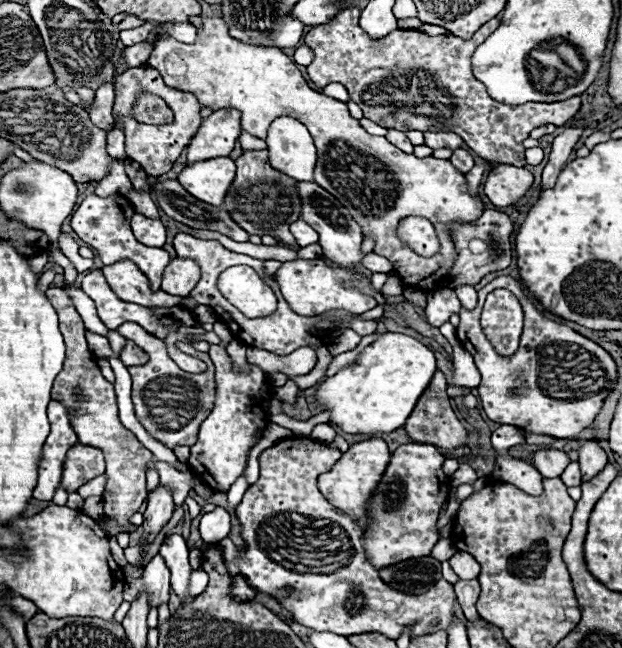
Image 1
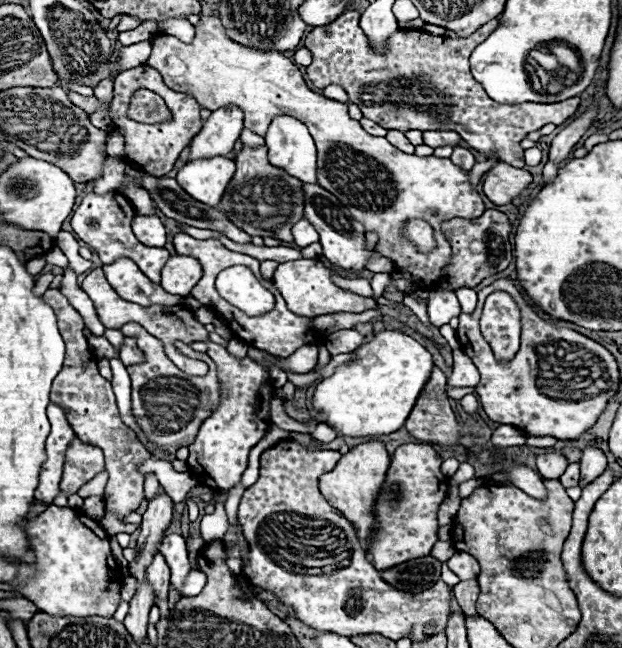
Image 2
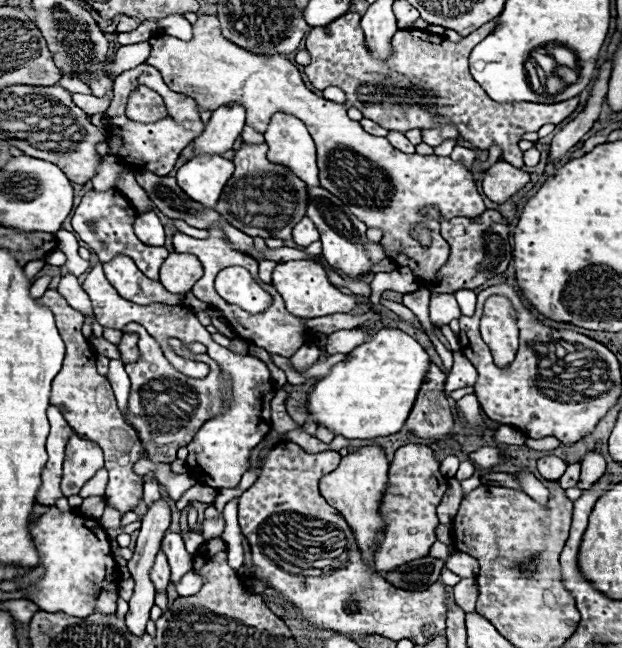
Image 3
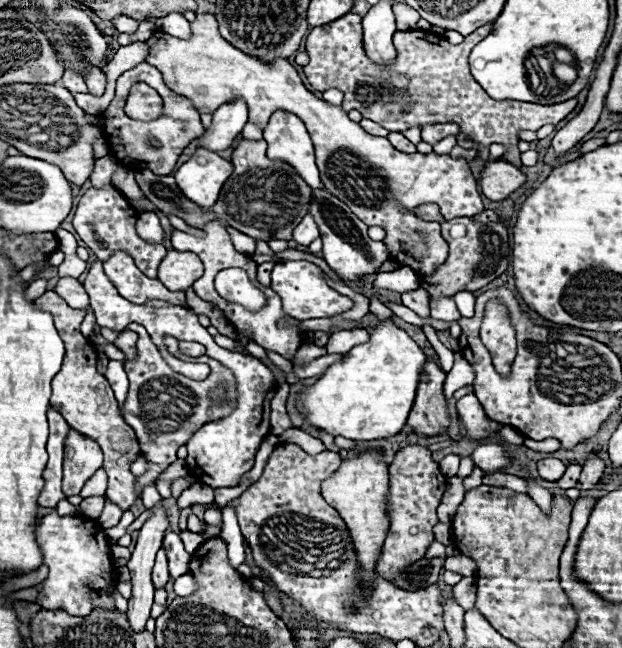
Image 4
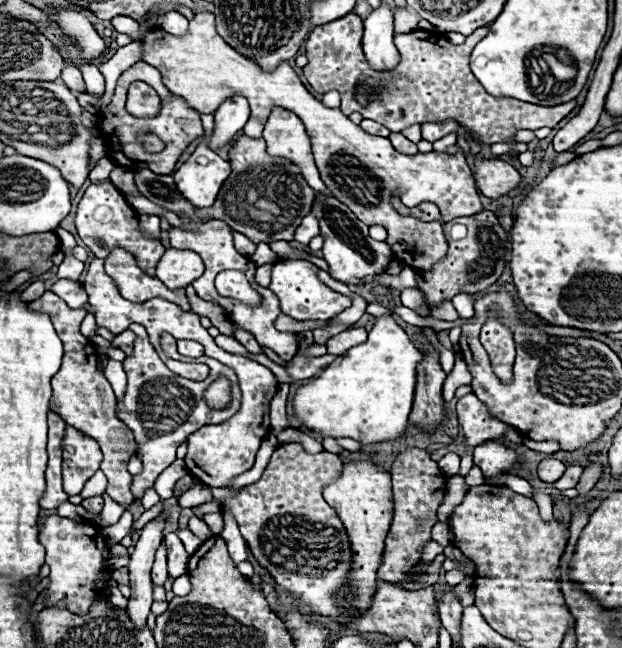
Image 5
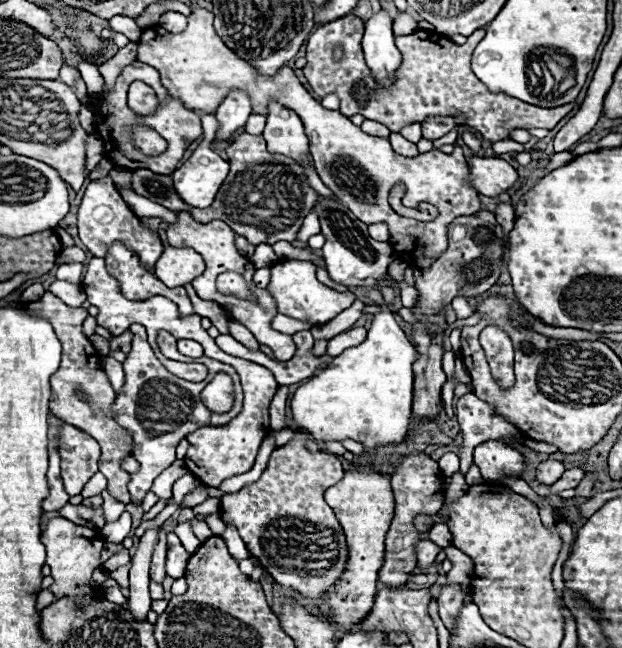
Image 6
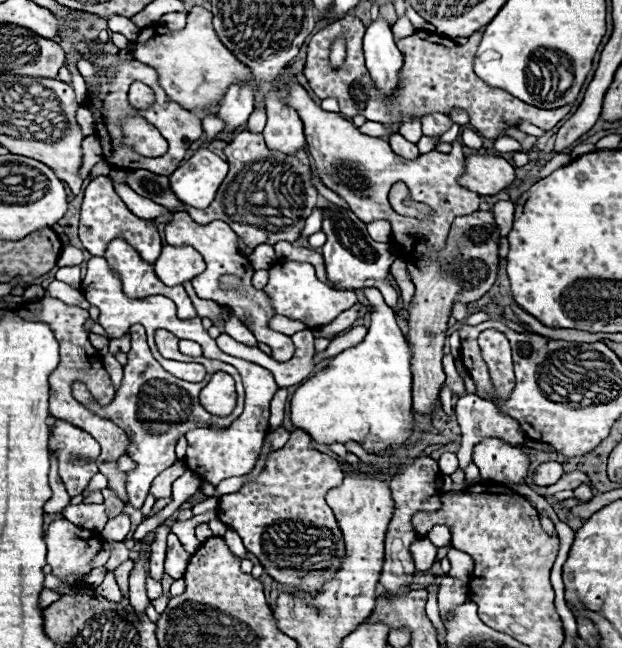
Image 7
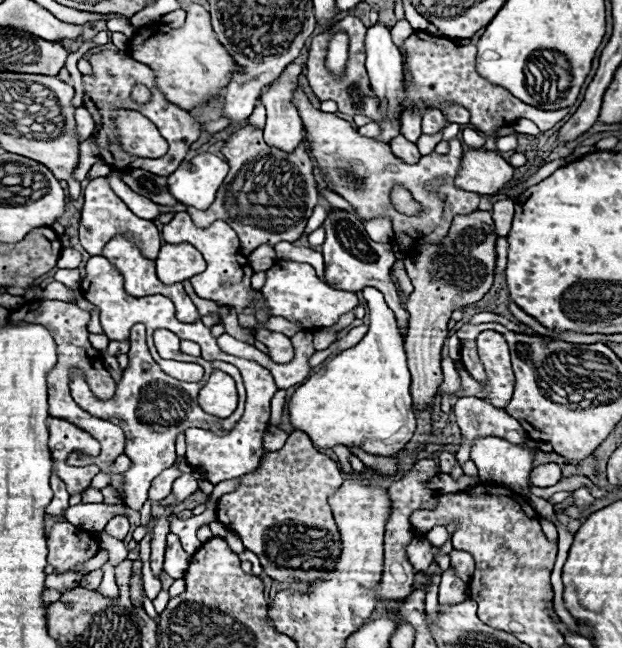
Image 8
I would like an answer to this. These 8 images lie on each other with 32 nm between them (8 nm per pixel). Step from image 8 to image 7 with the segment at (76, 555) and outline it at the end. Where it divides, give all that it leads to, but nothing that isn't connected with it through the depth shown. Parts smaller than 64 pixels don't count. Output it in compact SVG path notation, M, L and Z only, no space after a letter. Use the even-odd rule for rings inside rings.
M60 518L60 520L54 520L46 534L44 534L44 542L48 546L48 564L52 566L52 574L60 580L66 580L68 576L74 576L76 580L72 584L64 582L60 588L54 588L54 592L58 592L60 596L62 594L74 594L76 590L88 590L84 586L84 580L88 578L90 570L92 570L92 560L98 556L98 552L102 550L102 540L100 536L94 532L94 530L86 530L82 526L74 526L72 522Z

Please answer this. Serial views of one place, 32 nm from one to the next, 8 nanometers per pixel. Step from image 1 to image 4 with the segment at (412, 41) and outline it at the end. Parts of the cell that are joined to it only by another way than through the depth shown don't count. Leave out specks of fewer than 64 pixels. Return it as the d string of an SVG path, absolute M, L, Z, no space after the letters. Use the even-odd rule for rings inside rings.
M348 12L326 26L312 28L306 38L306 52L310 56L310 64L304 68L304 74L318 92L324 92L328 88L342 90L342 108L346 112L354 108L362 112L364 118L378 122L390 132L404 132L410 126L422 128L430 122L458 122L462 134L476 146L482 148L490 144L502 144L506 146L504 158L514 166L522 166L518 134L524 130L538 130L544 124L558 124L578 104L576 98L552 106L492 100L468 70L470 50L482 38L486 38L486 34L490 34L492 22L474 30L460 44L450 44L446 38L424 30L396 32L396 58L388 66L378 66L366 56L360 22L362 16Z

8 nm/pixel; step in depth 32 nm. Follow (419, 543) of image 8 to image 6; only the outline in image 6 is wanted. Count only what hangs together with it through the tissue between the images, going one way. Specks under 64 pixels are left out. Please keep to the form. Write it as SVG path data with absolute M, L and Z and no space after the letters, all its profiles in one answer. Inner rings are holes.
M430 540L420 542L420 544L416 546L416 552L418 552L418 566L430 566L440 550L442 550L442 548L440 548L440 546L434 546L434 542L430 542Z

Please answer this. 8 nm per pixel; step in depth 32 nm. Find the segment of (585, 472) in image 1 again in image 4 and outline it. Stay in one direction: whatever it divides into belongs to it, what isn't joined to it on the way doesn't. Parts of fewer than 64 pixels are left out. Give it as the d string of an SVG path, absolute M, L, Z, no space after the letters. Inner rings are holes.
M592 454L590 458L586 458L584 466L582 466L582 474L580 474L580 480L578 480L578 490L590 490L594 486L594 482L598 482L604 474L604 468L606 464L602 462L602 458L598 458L596 454Z

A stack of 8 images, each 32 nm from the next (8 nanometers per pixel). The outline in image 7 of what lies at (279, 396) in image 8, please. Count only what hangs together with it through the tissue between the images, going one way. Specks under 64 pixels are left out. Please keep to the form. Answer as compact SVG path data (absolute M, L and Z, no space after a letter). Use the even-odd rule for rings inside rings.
M280 388L274 398L272 398L272 408L270 408L270 426L280 428L284 420L284 390Z

